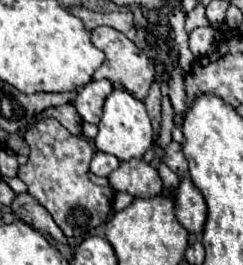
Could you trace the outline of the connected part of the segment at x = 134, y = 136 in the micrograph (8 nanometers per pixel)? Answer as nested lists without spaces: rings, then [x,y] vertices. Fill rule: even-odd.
[[[113,90],[103,106],[103,116],[99,122],[99,132],[95,136],[95,146],[97,150],[105,152],[105,154],[113,154],[119,160],[131,160],[131,158],[141,158],[153,140],[153,128],[151,128],[151,120],[145,112],[145,104],[137,98],[133,98],[127,90]]]

